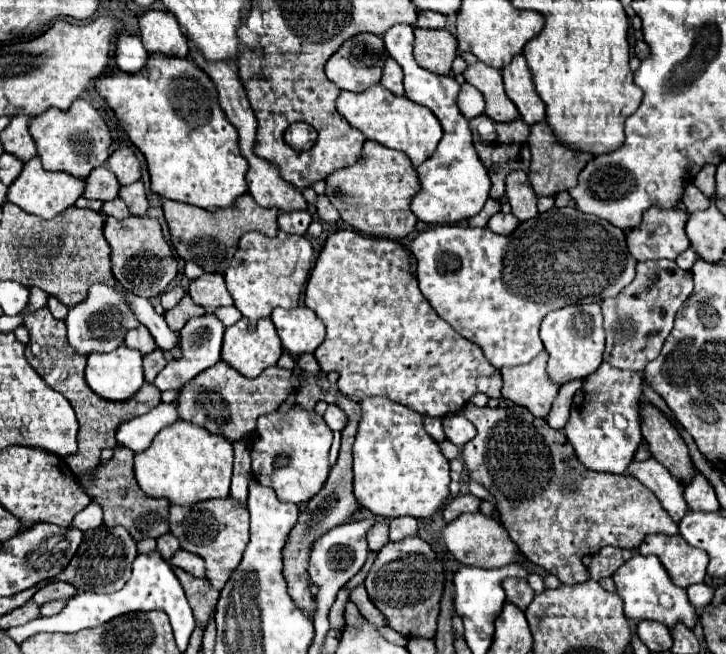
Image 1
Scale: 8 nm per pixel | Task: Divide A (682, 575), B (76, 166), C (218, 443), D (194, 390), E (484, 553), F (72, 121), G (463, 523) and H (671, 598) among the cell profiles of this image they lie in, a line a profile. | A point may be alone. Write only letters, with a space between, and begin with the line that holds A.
A
B F
C
D
E G
H

